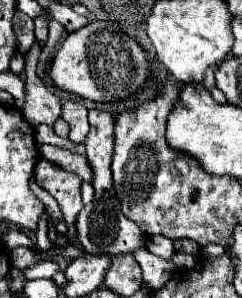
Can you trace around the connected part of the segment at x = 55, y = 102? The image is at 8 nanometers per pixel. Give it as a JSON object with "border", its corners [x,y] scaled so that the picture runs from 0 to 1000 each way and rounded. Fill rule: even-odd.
{"border":[[[140,144],[132,164],[99,185],[107,198],[107,352],[91,366],[99,393],[116,413],[149,419],[149,413],[190,413],[190,419],[223,419],[231,399],[248,393],[248,332],[231,319],[215,319],[182,279],[165,272],[165,258],[149,252],[149,218],[165,198],[165,144]]]}

